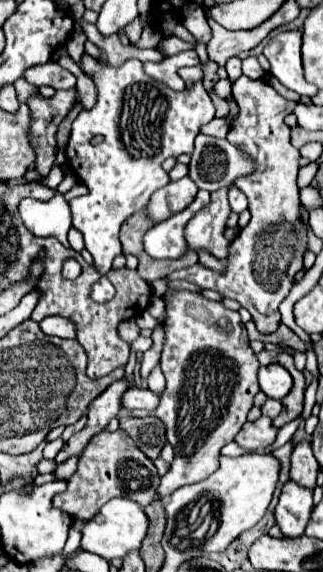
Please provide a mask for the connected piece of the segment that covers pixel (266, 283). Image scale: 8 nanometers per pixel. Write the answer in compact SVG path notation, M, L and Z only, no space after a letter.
M246 75L232 83L232 95L240 105L240 117L230 127L226 139L240 147L256 163L248 177L238 177L234 183L248 197L248 211L252 213L252 219L230 243L228 255L224 257L226 267L222 271L196 263L188 269L174 271L166 277L166 281L170 283L176 279L186 279L196 283L200 289L214 289L222 297L236 299L250 311L258 331L270 335L278 329L278 305L288 295L294 275L304 267L302 255L306 251L306 227L298 217L300 197L296 185L300 153L296 147L292 147L290 127L284 123L284 117L292 113L298 103L278 95L266 81L250 79Z

